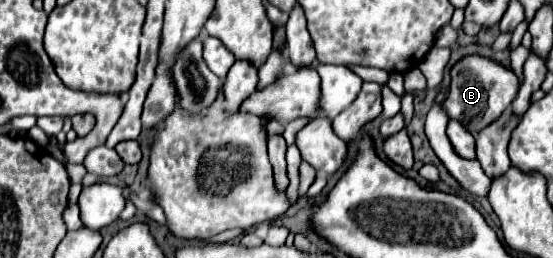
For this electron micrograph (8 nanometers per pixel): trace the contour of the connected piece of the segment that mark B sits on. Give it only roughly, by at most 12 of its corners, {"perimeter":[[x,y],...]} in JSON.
{"perimeter":[[485,57],[451,69],[443,109],[471,135],[511,105],[511,69]]}

